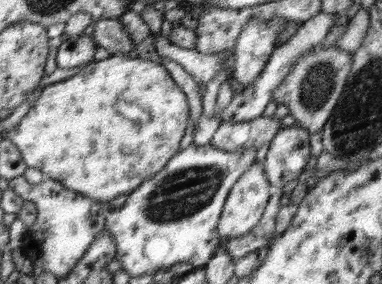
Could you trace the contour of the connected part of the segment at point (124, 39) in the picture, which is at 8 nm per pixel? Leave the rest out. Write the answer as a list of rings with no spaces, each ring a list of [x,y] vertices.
[[[119,18],[96,21],[91,37],[113,56],[133,54],[134,43]]]

